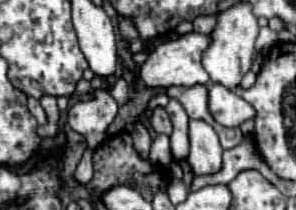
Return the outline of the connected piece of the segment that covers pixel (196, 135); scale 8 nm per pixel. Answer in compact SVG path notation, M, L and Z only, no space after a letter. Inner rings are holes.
M190 120L190 148L188 164L194 176L216 174L222 170L222 146L212 126L202 120Z

